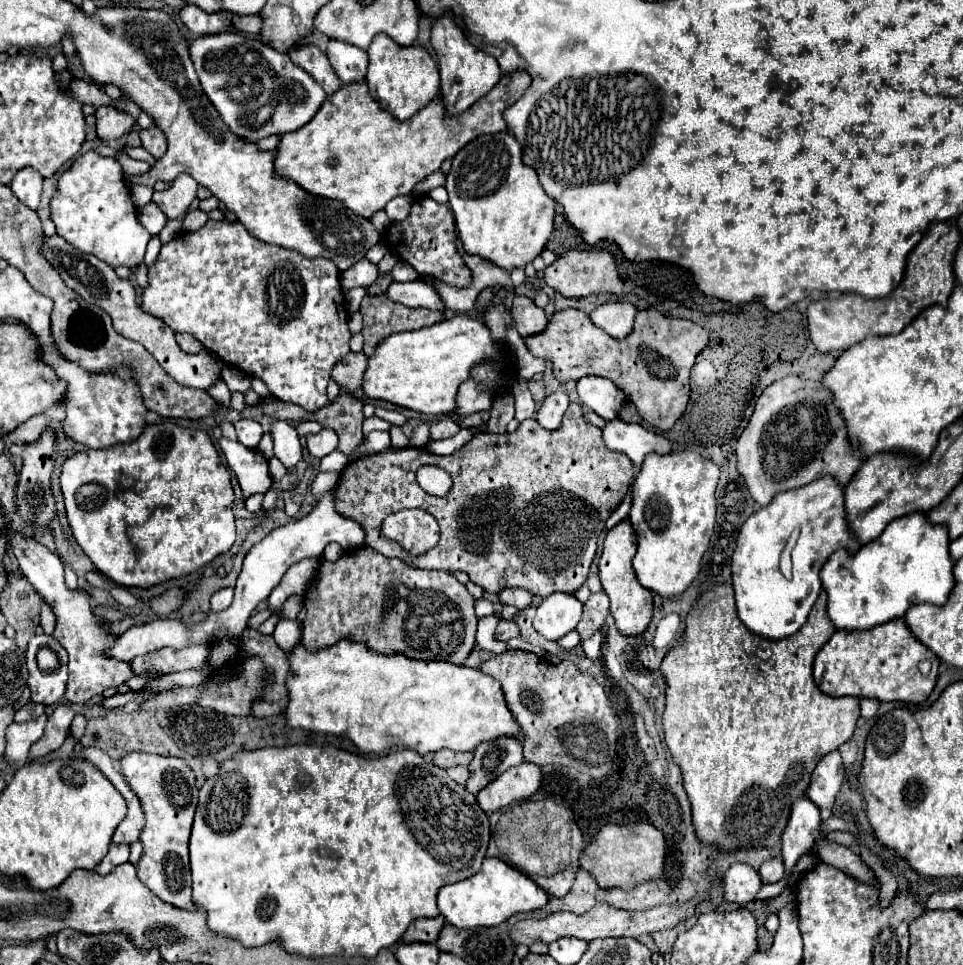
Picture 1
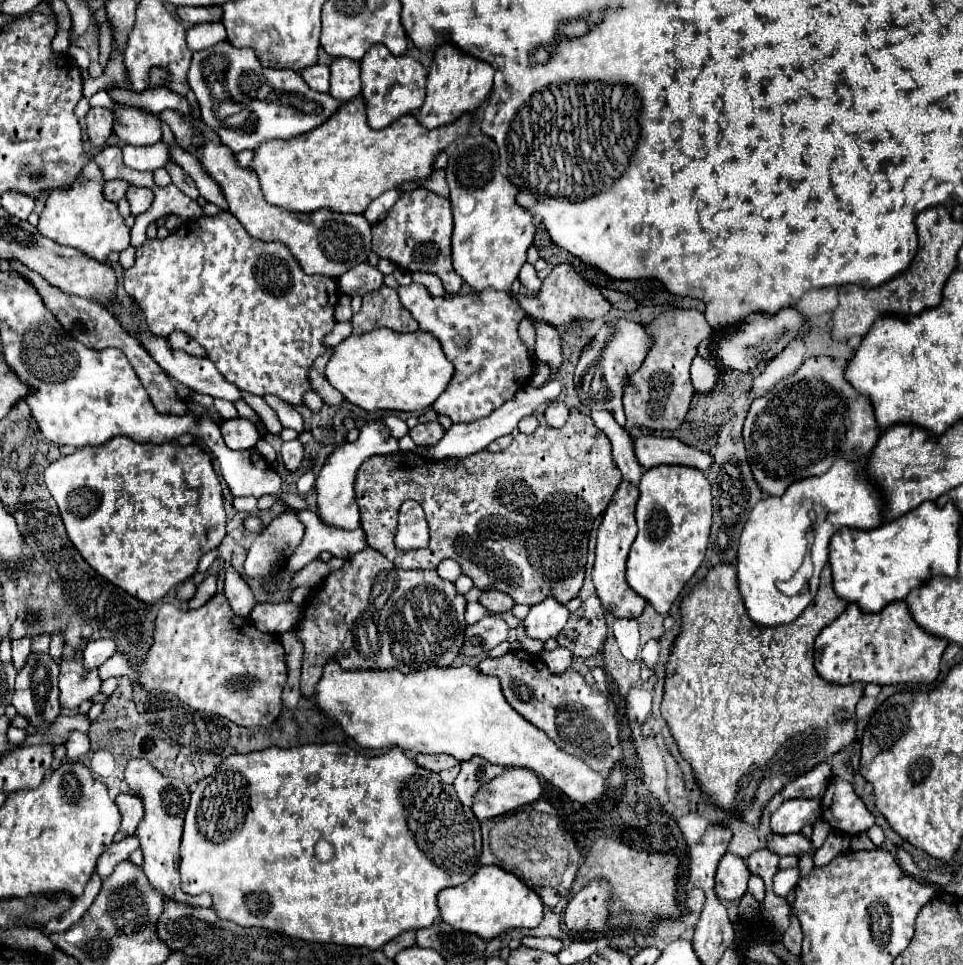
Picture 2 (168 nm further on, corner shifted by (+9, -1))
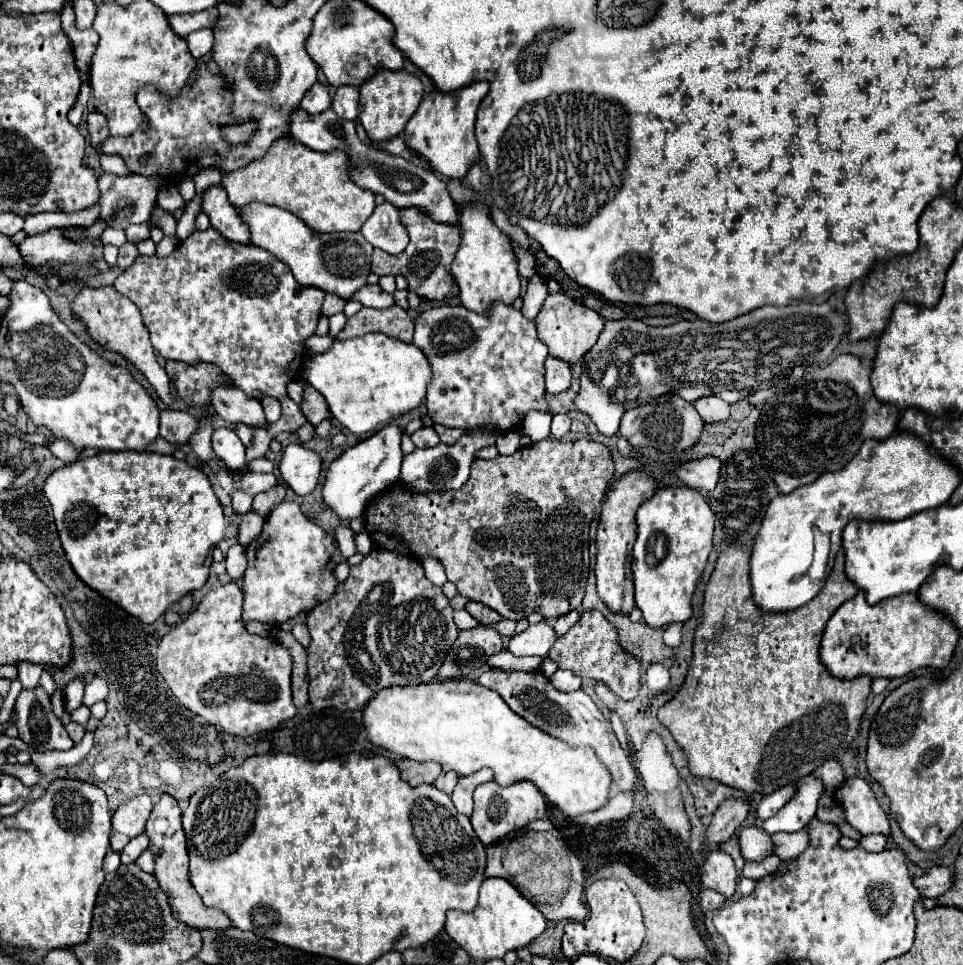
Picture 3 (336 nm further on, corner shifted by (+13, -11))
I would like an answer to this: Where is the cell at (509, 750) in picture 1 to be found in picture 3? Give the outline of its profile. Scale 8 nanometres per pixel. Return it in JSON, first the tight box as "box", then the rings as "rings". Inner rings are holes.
{"box":[453,769,493,817],"rings":[[[481,769],[481,771],[477,771],[469,777],[461,777],[455,791],[453,791],[453,803],[455,803],[457,811],[469,817],[471,811],[473,811],[473,791],[475,791],[475,787],[481,785],[481,783],[487,783],[491,779],[493,779],[491,769]]]}

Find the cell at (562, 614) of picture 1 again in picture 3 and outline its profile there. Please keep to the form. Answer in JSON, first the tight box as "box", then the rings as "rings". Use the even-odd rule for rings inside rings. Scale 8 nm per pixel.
{"box":[509,621,557,657],"rings":[[[541,621],[537,625],[529,625],[523,633],[513,635],[509,641],[509,651],[515,657],[521,655],[535,655],[535,657],[547,657],[549,649],[553,647],[557,635],[549,621]]]}

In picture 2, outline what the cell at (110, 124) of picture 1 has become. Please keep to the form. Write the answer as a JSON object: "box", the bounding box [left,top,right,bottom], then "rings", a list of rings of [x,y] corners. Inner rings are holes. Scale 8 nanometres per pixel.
{"box":[87,107,115,147],"rings":[[[91,107],[87,117],[87,135],[89,135],[89,141],[97,147],[105,145],[105,141],[111,137],[113,133],[113,121],[115,121],[115,115],[113,111],[109,109],[103,109],[103,107]]]}

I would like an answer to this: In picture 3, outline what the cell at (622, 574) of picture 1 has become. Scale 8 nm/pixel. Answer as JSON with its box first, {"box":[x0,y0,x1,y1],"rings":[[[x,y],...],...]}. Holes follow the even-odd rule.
{"box":[595,471,655,615],"rings":[[[631,471],[617,479],[611,489],[605,495],[599,529],[597,529],[597,565],[595,565],[595,577],[597,577],[597,593],[601,601],[613,611],[627,615],[635,603],[633,603],[633,573],[631,573],[631,555],[633,555],[633,543],[637,537],[637,525],[635,525],[635,513],[637,507],[651,499],[655,495],[655,481],[649,475],[643,475],[643,471]]]}

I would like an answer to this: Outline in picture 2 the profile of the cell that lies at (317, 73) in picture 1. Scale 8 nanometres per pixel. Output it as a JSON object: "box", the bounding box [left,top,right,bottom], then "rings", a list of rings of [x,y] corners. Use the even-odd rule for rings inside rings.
{"box":[299,63,329,93],"rings":[[[315,63],[311,67],[305,67],[299,71],[299,75],[305,79],[305,83],[321,93],[329,93],[329,67]]]}

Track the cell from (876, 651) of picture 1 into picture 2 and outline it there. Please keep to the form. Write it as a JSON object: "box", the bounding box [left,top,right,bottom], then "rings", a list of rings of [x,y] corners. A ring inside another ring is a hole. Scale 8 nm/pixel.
{"box":[815,605,947,685],"rings":[[[849,605],[831,625],[815,639],[815,669],[819,677],[835,685],[873,683],[885,685],[929,685],[939,675],[939,661],[947,645],[927,637],[919,625],[911,621],[907,605],[887,605],[879,617],[863,617],[855,605]]]}

